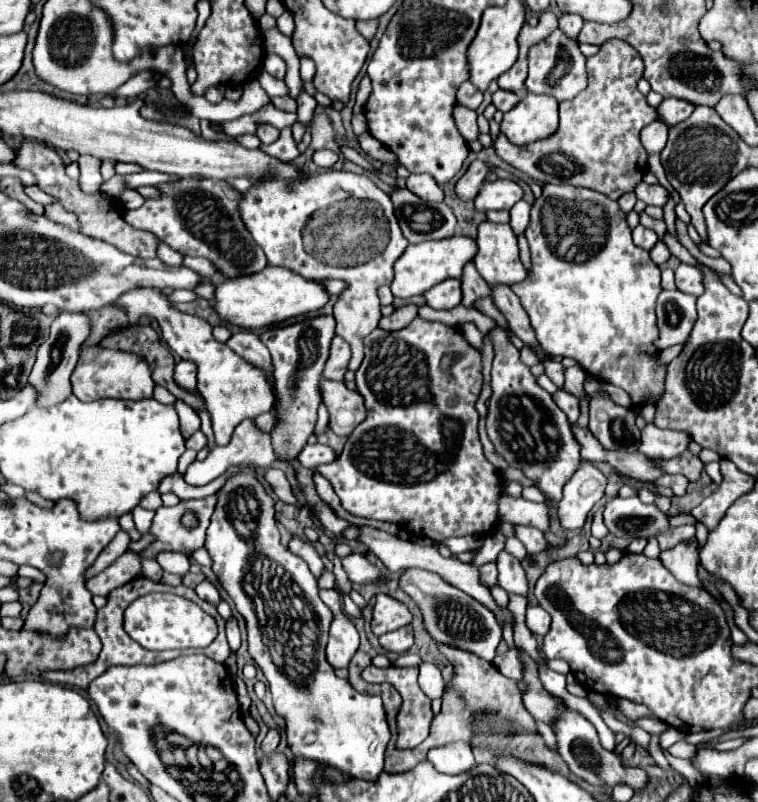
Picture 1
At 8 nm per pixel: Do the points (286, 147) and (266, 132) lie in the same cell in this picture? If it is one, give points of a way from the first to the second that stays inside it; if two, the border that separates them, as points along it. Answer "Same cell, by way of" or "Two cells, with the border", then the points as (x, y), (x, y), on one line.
Two cells, with the border (262, 144), (270, 145), (272, 142), (275, 142), (280, 137), (281, 131)

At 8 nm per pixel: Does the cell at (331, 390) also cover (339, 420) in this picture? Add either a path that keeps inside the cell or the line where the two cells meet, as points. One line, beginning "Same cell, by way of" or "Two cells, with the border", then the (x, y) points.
Same cell, by way of (338, 417)

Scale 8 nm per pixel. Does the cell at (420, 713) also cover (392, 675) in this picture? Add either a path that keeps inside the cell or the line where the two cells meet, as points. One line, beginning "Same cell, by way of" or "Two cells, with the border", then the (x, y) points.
Same cell, by way of (416, 706)

